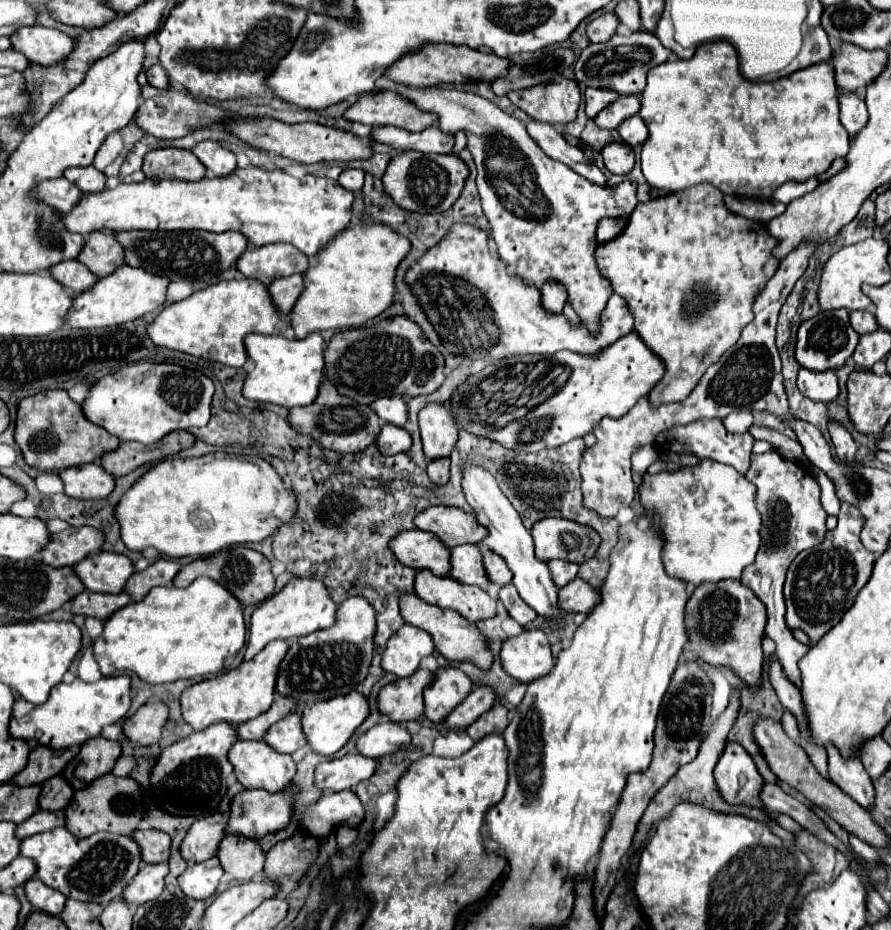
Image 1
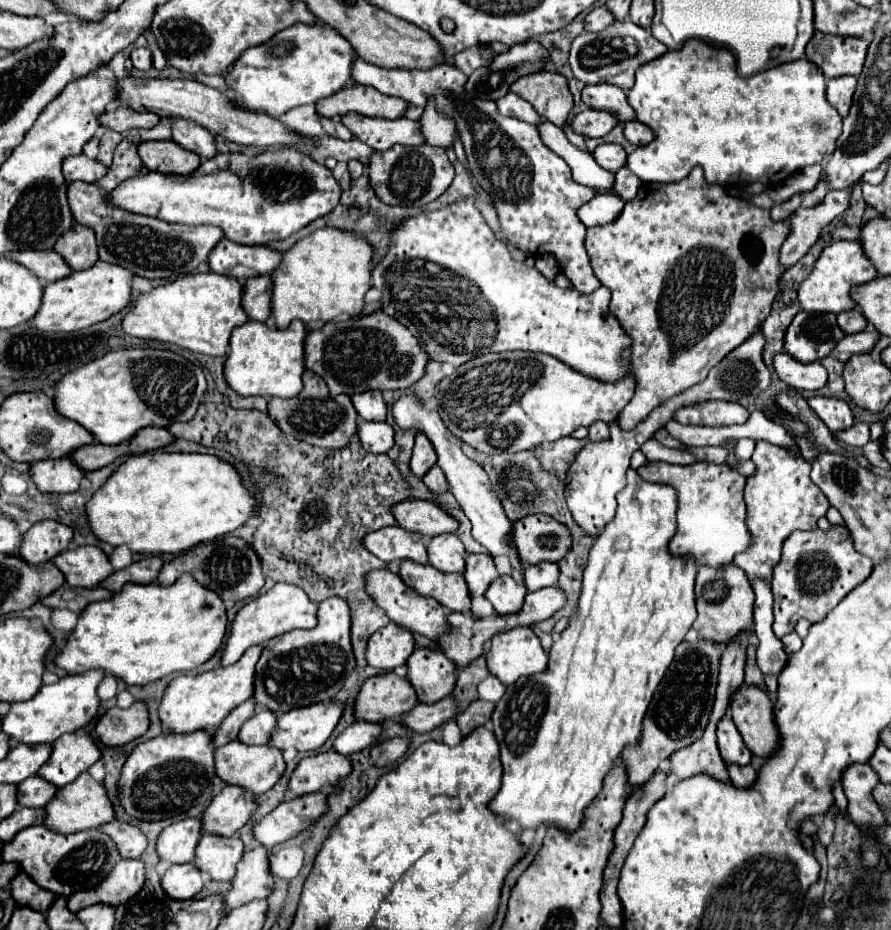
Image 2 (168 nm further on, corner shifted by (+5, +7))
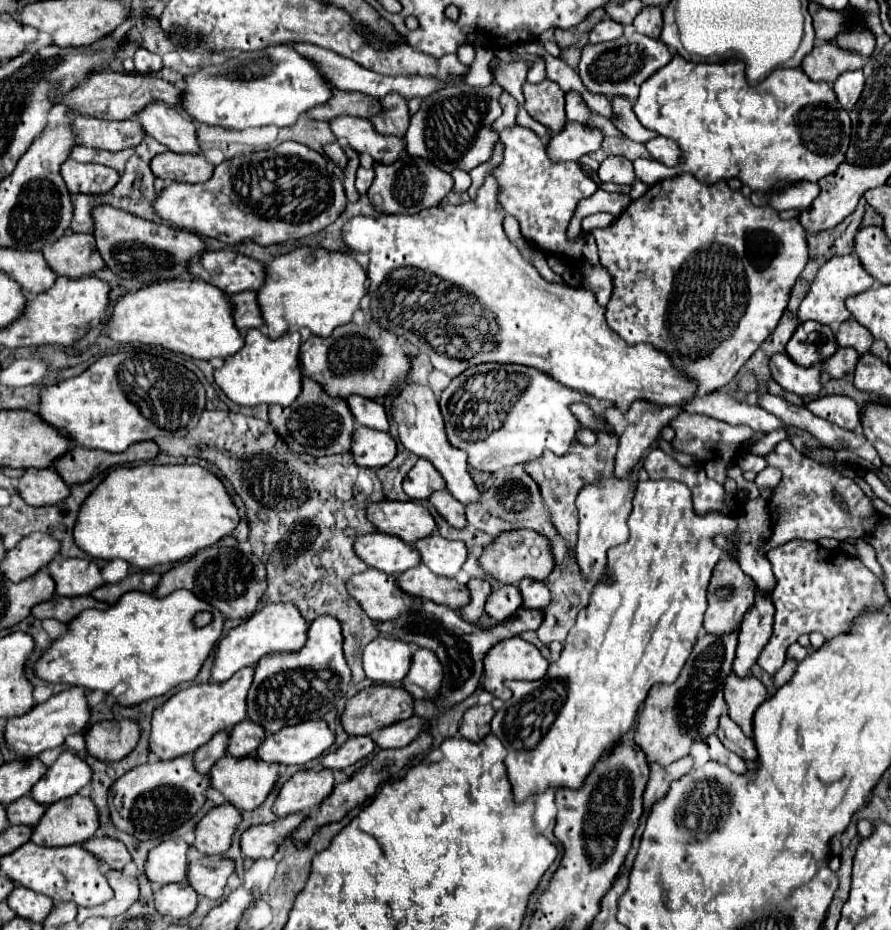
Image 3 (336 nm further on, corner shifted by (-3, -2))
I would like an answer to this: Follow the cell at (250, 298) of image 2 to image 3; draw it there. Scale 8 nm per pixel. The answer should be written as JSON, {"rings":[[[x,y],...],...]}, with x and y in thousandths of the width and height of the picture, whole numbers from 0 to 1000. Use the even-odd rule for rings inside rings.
{"rings":[[[272,313],[267,317],[260,317],[258,326],[263,326],[263,349],[267,354],[283,354],[296,349],[285,313]]]}

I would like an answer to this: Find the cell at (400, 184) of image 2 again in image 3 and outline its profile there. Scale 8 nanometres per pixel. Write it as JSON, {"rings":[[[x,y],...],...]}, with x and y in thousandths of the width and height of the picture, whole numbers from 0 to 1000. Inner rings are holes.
{"rings":[[[451,169],[438,177],[431,175],[420,175],[420,197],[413,203],[413,214],[420,220],[424,229],[438,231],[438,229],[469,229],[471,225],[483,225],[489,223],[505,205],[507,205],[507,190],[492,180],[487,180],[478,171],[469,169]]]}

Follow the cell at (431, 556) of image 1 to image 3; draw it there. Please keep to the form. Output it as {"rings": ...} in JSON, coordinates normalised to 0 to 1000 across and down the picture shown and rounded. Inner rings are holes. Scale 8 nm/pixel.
{"rings":[[[426,571],[404,575],[397,582],[397,595],[411,608],[438,618],[449,618],[471,605],[471,597],[465,588],[456,586],[449,577],[440,577]]]}

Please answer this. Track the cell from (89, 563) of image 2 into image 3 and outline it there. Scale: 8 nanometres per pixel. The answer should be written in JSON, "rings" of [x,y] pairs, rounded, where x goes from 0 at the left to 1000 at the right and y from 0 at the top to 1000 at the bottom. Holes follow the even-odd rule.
{"rings":[[[65,597],[54,605],[54,616],[63,627],[65,640],[101,640],[117,627],[108,605],[99,601],[70,601]]]}

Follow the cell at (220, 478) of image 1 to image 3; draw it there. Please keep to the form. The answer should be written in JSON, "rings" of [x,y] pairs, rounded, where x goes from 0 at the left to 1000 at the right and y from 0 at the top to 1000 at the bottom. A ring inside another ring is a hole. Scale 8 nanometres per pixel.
{"rings":[[[168,500],[132,502],[94,537],[83,562],[83,582],[103,601],[139,601],[155,612],[171,612],[180,605],[198,605],[220,592],[240,586],[267,565],[267,547],[249,517],[224,500]]]}

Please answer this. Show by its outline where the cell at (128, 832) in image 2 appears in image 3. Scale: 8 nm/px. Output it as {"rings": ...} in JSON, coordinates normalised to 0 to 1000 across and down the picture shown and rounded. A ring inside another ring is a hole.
{"rings":[[[105,900],[97,906],[92,906],[92,911],[97,911],[97,915],[101,915],[108,924],[112,924],[114,928],[119,928],[123,934],[139,934],[139,930],[144,930],[148,926],[144,913],[139,911],[139,906],[130,904],[130,902],[121,902],[121,900]]]}

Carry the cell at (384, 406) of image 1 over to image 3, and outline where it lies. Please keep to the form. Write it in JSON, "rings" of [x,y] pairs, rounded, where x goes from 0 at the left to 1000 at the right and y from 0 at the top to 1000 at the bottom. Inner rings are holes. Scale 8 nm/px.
{"rings":[[[404,425],[388,427],[388,433],[391,433],[393,444],[397,446],[400,455],[404,455],[409,459],[424,461],[424,463],[435,463],[435,448],[433,448],[429,433],[424,433],[420,429],[404,427]]]}

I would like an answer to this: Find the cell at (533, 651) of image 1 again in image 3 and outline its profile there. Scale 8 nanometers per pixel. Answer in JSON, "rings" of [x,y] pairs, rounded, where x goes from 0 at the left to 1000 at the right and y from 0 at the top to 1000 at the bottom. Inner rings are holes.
{"rings":[[[575,685],[575,687],[566,687],[561,691],[557,691],[543,709],[543,732],[541,739],[552,745],[554,749],[559,749],[561,754],[570,754],[575,749],[575,743],[568,739],[568,732],[575,730],[586,730],[586,732],[599,732],[599,730],[608,730],[615,722],[615,711],[608,706],[608,702],[593,689],[584,687],[584,685]]]}

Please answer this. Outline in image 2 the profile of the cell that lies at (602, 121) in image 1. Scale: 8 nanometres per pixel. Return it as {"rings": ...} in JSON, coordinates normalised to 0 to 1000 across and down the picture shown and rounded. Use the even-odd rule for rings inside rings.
{"rings":[[[658,118],[642,129],[644,142],[662,148],[680,146],[691,133],[694,133],[694,127],[689,127],[689,123],[685,125],[685,118]]]}

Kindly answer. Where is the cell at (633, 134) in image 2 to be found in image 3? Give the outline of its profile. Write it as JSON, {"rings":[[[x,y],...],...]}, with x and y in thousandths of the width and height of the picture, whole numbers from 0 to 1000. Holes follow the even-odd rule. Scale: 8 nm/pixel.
{"rings":[[[736,147],[736,149],[727,152],[725,160],[730,162],[730,167],[736,173],[745,175],[747,180],[756,180],[763,173],[763,158],[754,149],[750,149],[750,147]]]}

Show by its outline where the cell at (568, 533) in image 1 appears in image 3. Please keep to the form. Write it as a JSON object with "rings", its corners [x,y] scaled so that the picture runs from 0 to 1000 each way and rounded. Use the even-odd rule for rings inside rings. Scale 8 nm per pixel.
{"rings":[[[577,569],[561,573],[548,588],[543,588],[539,605],[541,612],[563,629],[581,629],[588,620],[595,620],[599,625],[611,625],[622,612],[620,592],[613,577],[593,569]]]}

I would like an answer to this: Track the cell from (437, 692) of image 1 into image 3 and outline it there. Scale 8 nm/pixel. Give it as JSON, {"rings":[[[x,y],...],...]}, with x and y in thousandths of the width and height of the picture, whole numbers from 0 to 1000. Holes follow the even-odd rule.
{"rings":[[[469,698],[462,704],[462,715],[456,730],[451,730],[451,737],[465,752],[487,752],[492,747],[496,726],[492,706],[485,700]]]}

